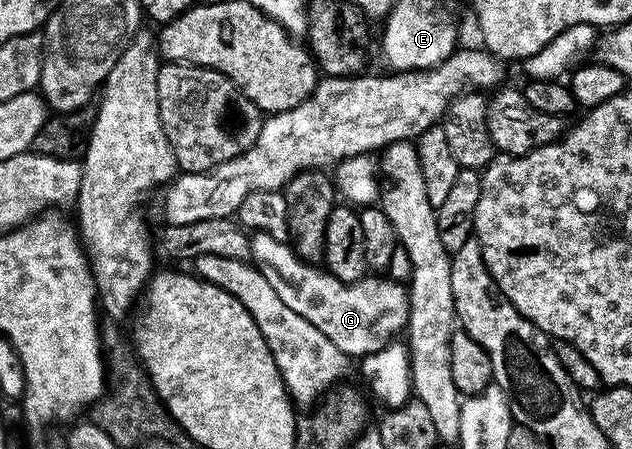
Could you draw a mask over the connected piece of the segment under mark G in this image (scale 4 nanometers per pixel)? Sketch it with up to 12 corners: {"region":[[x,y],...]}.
{"region":[[250,236],[252,264],[351,359],[408,326],[402,282],[343,282],[288,242]]}

